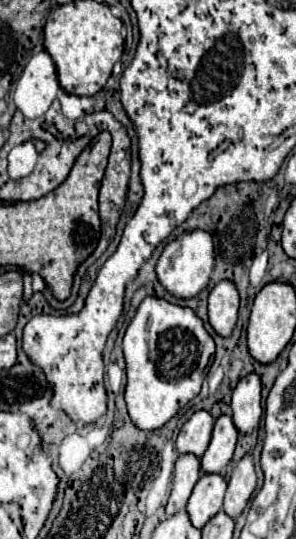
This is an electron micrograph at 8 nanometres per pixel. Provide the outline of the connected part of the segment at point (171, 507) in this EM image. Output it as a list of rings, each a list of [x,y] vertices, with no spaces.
[[[193,454],[179,456],[179,460],[175,464],[175,474],[173,474],[173,490],[171,490],[169,502],[165,506],[167,516],[173,516],[177,512],[185,510],[191,490],[193,490],[195,482],[199,480],[199,476],[201,476],[199,458],[195,458]]]

